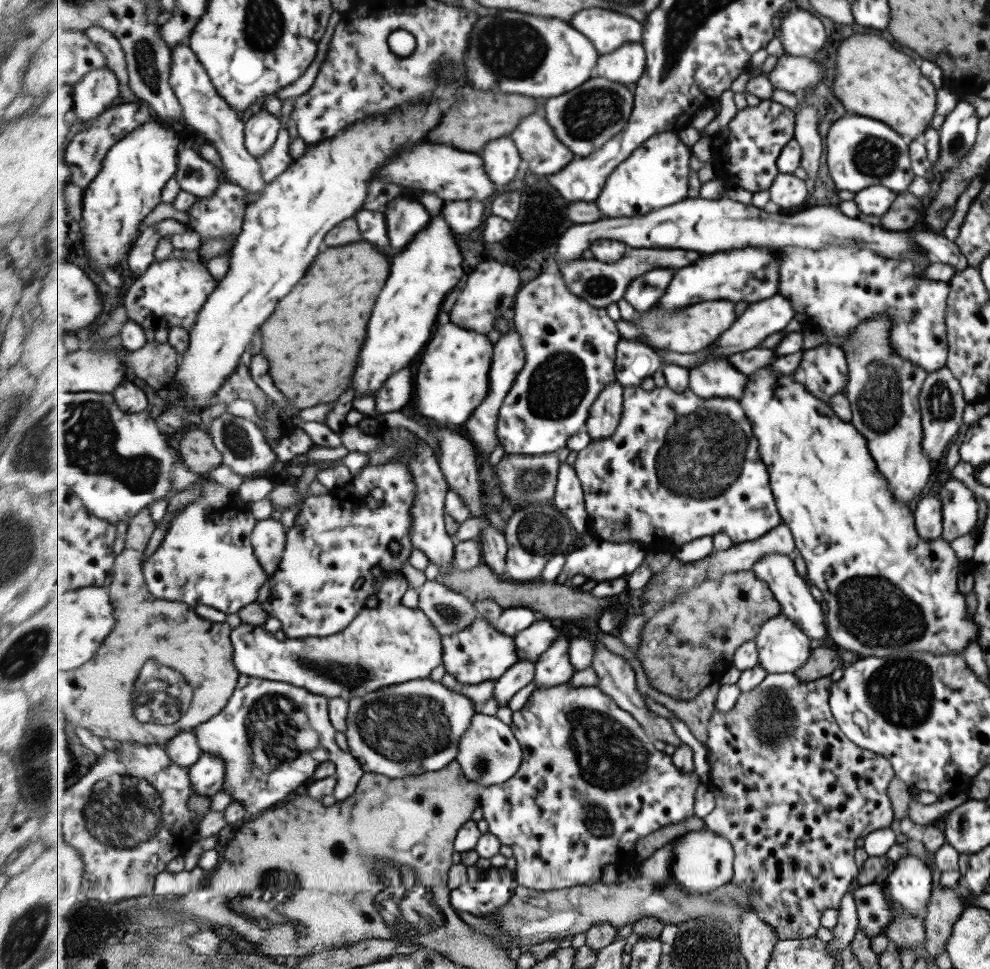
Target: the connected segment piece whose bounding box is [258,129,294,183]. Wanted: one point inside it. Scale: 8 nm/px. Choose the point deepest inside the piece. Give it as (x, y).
(277, 159)

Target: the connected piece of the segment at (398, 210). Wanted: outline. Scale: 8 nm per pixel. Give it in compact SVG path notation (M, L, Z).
M395 198L387 204L385 210L387 228L391 236L391 244L397 250L405 250L413 238L419 236L430 227L432 214L417 200L409 198Z

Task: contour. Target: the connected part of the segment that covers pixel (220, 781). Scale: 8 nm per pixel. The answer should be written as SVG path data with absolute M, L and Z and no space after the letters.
M203 752L201 758L189 767L191 781L199 795L211 798L226 787L226 760L214 753Z

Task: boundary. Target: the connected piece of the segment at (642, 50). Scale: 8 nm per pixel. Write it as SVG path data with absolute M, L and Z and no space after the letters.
M626 42L621 48L603 54L598 60L596 76L634 86L645 74L646 48L639 42Z

